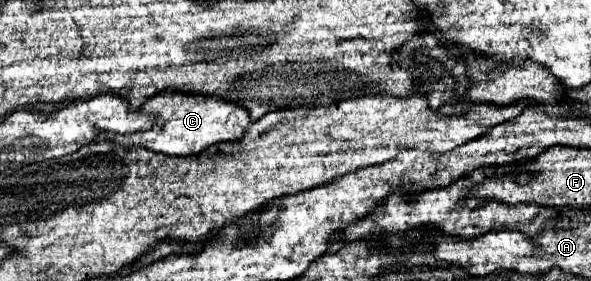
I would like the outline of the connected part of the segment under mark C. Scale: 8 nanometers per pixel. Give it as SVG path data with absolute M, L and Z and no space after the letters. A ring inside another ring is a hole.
M163 91L151 97L141 111L149 111L157 117L157 127L151 131L131 133L131 135L103 135L103 139L119 143L123 147L141 145L149 151L165 153L165 155L199 155L201 151L209 149L211 145L223 143L223 141L237 141L241 135L245 135L249 123L253 123L249 111L233 101L225 101L219 97L203 97L203 95L189 95L181 91Z

